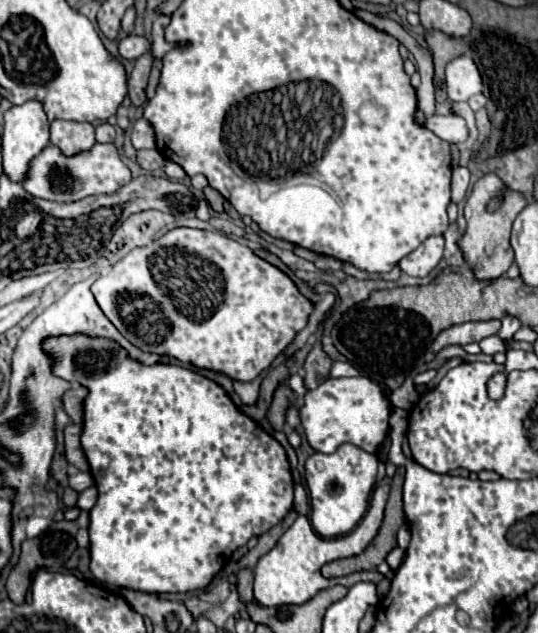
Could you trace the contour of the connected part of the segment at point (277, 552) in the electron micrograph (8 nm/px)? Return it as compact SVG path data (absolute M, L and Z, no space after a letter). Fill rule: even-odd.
M375 487L369 509L363 517L363 521L347 535L337 537L337 539L323 539L319 537L313 529L311 523L305 515L299 515L297 521L281 535L281 539L277 541L277 545L259 559L257 567L253 569L255 575L255 583L253 583L253 591L255 591L255 601L259 605L265 607L275 607L275 605L301 605L305 601L309 601L317 591L332 587L334 585L345 585L345 587L353 587L359 581L371 581L371 583L379 583L383 579L383 575L379 571L359 571L359 573L351 573L344 577L335 577L326 579L321 574L321 567L329 561L335 559L343 559L343 557L353 557L359 555L369 543L371 539L377 535L381 521L383 521L383 509L387 503L387 489L385 487Z

